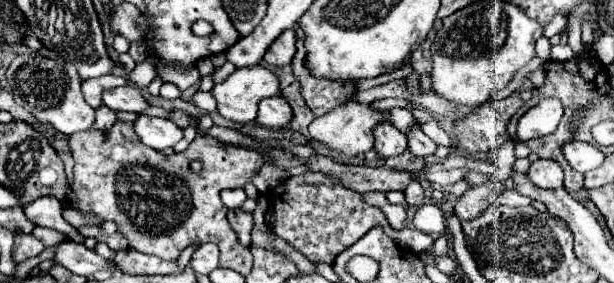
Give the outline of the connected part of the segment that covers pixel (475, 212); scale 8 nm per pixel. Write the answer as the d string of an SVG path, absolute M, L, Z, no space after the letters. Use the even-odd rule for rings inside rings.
M505 142L499 150L495 150L495 164L497 164L497 172L495 172L495 180L483 184L483 186L475 186L469 188L455 204L455 214L459 220L473 220L477 216L481 216L481 212L485 212L487 208L497 204L497 198L507 190L505 180L511 178L511 164L515 162L515 154L513 154L513 142ZM501 156L507 156L507 162L503 162Z

